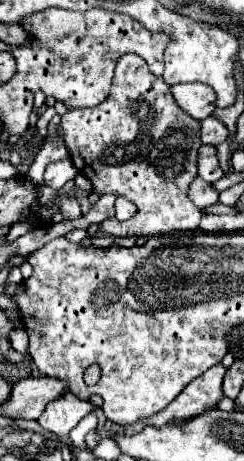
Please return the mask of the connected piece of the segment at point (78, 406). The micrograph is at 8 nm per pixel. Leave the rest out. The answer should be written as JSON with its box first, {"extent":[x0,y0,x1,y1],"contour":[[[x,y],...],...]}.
{"extent":[39,392,97,438],"contour":[[[65,392],[59,400],[47,404],[45,412],[39,418],[39,424],[55,436],[65,438],[77,426],[77,422],[93,410],[97,410],[97,406],[89,400],[79,400],[75,394]]]}

